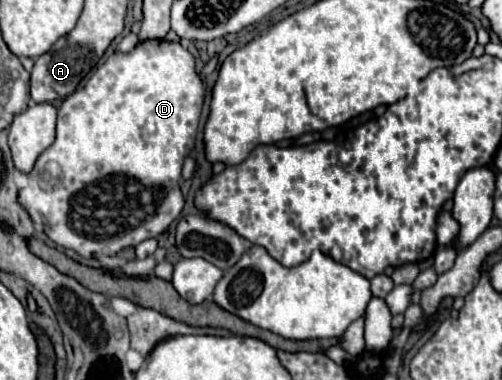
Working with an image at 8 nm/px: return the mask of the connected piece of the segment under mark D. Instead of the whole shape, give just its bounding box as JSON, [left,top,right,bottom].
[17,39,205,257]

